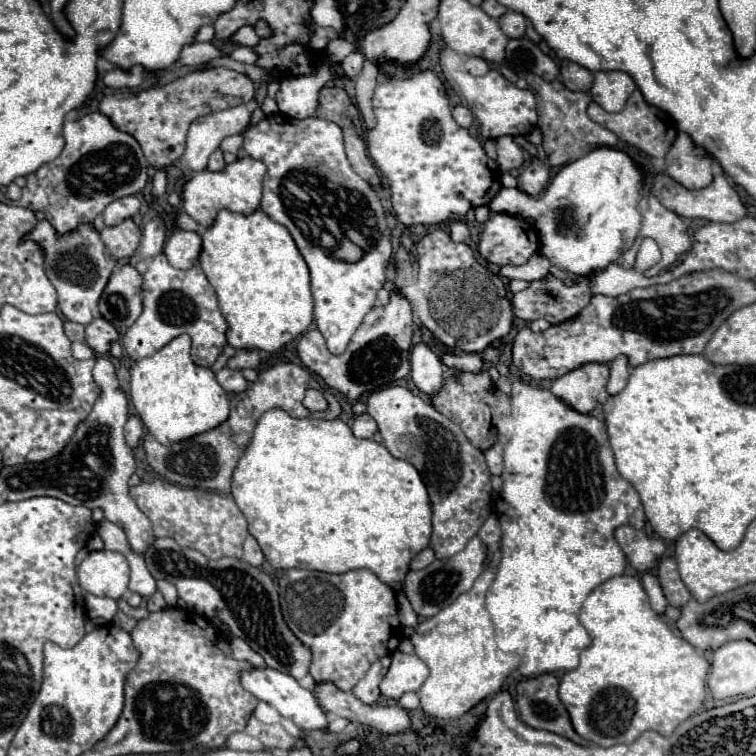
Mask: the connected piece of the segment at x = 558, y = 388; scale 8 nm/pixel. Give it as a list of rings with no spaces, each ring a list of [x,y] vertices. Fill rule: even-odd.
[[[585,364],[553,380],[551,392],[569,408],[591,414],[605,400],[605,384],[609,380],[607,364]]]

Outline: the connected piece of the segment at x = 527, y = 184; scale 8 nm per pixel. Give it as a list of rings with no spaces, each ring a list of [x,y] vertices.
[[[533,160],[519,176],[519,188],[529,196],[541,194],[547,182],[549,182],[549,170],[541,160]]]

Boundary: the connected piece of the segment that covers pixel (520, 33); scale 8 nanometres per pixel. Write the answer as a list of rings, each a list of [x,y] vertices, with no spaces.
[[[507,12],[505,16],[499,18],[499,26],[509,38],[517,38],[517,40],[525,38],[525,16],[523,14]]]

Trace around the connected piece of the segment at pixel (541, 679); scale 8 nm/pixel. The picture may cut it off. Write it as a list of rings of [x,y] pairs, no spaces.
[[[541,674],[535,678],[521,680],[517,684],[519,718],[531,728],[549,730],[569,738],[579,746],[587,746],[589,742],[573,730],[569,714],[561,704],[557,690],[559,690],[559,680],[553,674]]]

